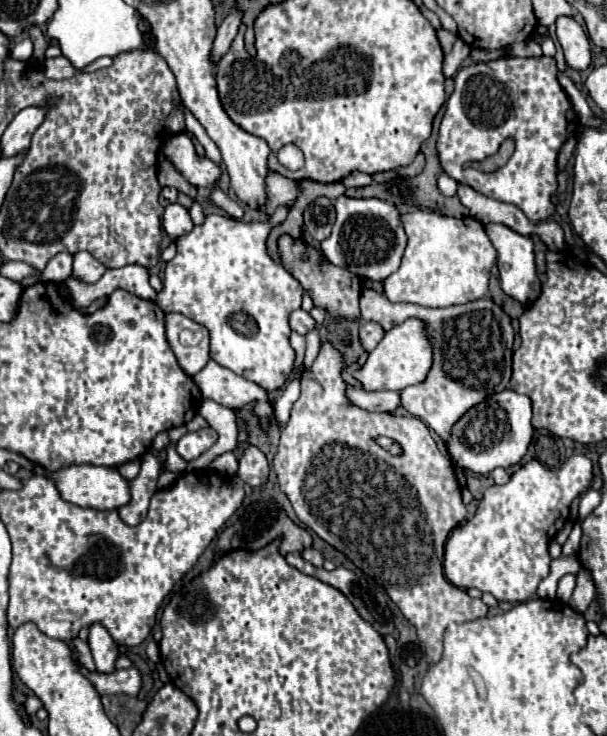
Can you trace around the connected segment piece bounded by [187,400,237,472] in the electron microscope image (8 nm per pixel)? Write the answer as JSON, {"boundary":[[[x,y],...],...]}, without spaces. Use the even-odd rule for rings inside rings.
{"boundary":[[[203,400],[201,408],[199,408],[199,414],[211,424],[211,428],[217,430],[219,440],[205,454],[201,454],[199,458],[189,462],[189,466],[187,466],[189,472],[209,468],[209,464],[211,464],[211,460],[215,456],[221,456],[223,452],[233,450],[235,444],[237,444],[237,426],[235,426],[233,410],[221,406],[221,404],[213,402],[213,400]]]}

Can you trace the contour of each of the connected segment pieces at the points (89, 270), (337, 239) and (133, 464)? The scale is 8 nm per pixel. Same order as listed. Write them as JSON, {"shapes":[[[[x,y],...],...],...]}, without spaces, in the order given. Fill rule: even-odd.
{"shapes":[[[[77,252],[73,256],[73,272],[71,276],[75,280],[81,280],[81,282],[87,282],[87,284],[95,284],[105,272],[105,266],[95,260],[89,252]]],[[[347,196],[337,198],[335,210],[337,220],[333,232],[327,240],[321,242],[325,258],[335,266],[347,268],[351,274],[383,282],[389,274],[393,274],[399,268],[403,250],[407,246],[407,236],[401,224],[399,210],[393,204],[379,198],[357,200]]],[[[133,460],[130,462],[127,462],[121,467],[118,468],[118,471],[120,474],[128,481],[133,480],[136,478],[137,474],[140,472],[140,460]]]]}

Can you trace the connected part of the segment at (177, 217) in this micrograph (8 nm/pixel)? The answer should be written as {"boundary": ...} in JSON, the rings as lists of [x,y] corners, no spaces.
{"boundary":[[[169,204],[163,214],[163,230],[173,242],[181,238],[181,234],[189,234],[189,230],[193,230],[189,210],[181,204]]]}

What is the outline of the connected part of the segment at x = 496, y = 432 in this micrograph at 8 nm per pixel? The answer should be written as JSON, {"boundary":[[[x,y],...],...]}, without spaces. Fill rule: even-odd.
{"boundary":[[[503,390],[493,394],[485,402],[473,406],[451,432],[449,454],[459,468],[473,470],[475,474],[489,474],[497,466],[509,468],[517,464],[529,448],[533,438],[531,426],[531,400],[515,390]]]}

